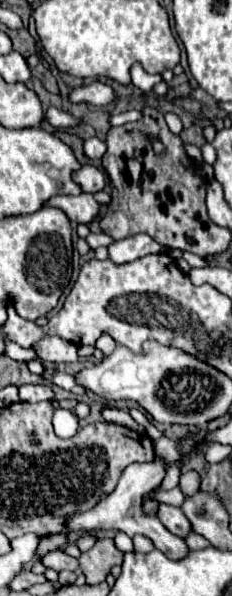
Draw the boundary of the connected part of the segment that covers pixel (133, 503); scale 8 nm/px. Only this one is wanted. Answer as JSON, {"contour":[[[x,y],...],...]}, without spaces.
{"contour":[[[155,459],[155,461],[151,461],[151,463],[133,463],[133,465],[129,465],[129,467],[125,469],[125,473],[123,473],[123,477],[119,479],[119,483],[117,483],[117,487],[115,487],[113,493],[109,493],[109,495],[107,495],[103,501],[99,501],[93,509],[89,509],[89,511],[85,511],[85,513],[75,513],[75,515],[71,515],[71,517],[65,521],[65,527],[67,527],[67,533],[65,533],[65,535],[69,535],[69,533],[91,535],[91,533],[95,533],[95,531],[109,531],[109,529],[123,531],[123,533],[127,533],[127,535],[131,535],[131,537],[139,533],[139,535],[149,537],[149,539],[155,543],[155,547],[161,549],[167,557],[171,557],[171,559],[181,559],[181,557],[185,557],[187,551],[189,551],[187,545],[185,545],[185,541],[183,541],[181,537],[169,533],[169,531],[161,525],[161,521],[159,521],[155,515],[145,513],[145,511],[141,509],[143,497],[145,497],[151,489],[159,487],[159,483],[163,481],[163,477],[165,477],[165,465],[163,465],[161,459]]]}

